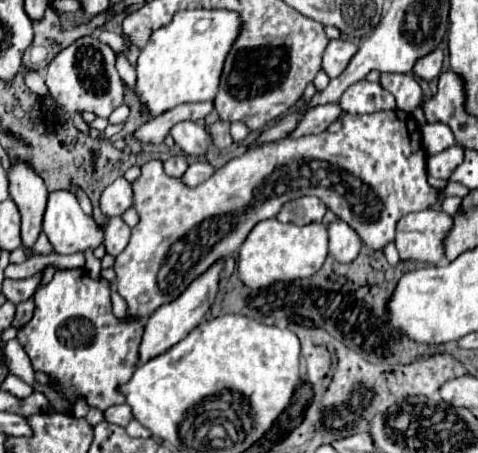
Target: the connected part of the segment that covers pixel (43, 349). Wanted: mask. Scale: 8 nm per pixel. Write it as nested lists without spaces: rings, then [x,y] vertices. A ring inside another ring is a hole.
[[[85,268],[57,270],[49,284],[37,288],[33,300],[35,300],[35,314],[17,334],[17,340],[31,358],[33,368],[45,372],[49,376],[51,388],[61,392],[71,404],[75,404],[77,398],[83,398],[89,406],[99,408],[103,412],[109,406],[125,404],[125,398],[121,398],[117,388],[125,384],[139,366],[139,342],[143,328],[139,322],[131,320],[125,322],[113,316],[111,284],[105,278],[93,280],[85,272]]]

